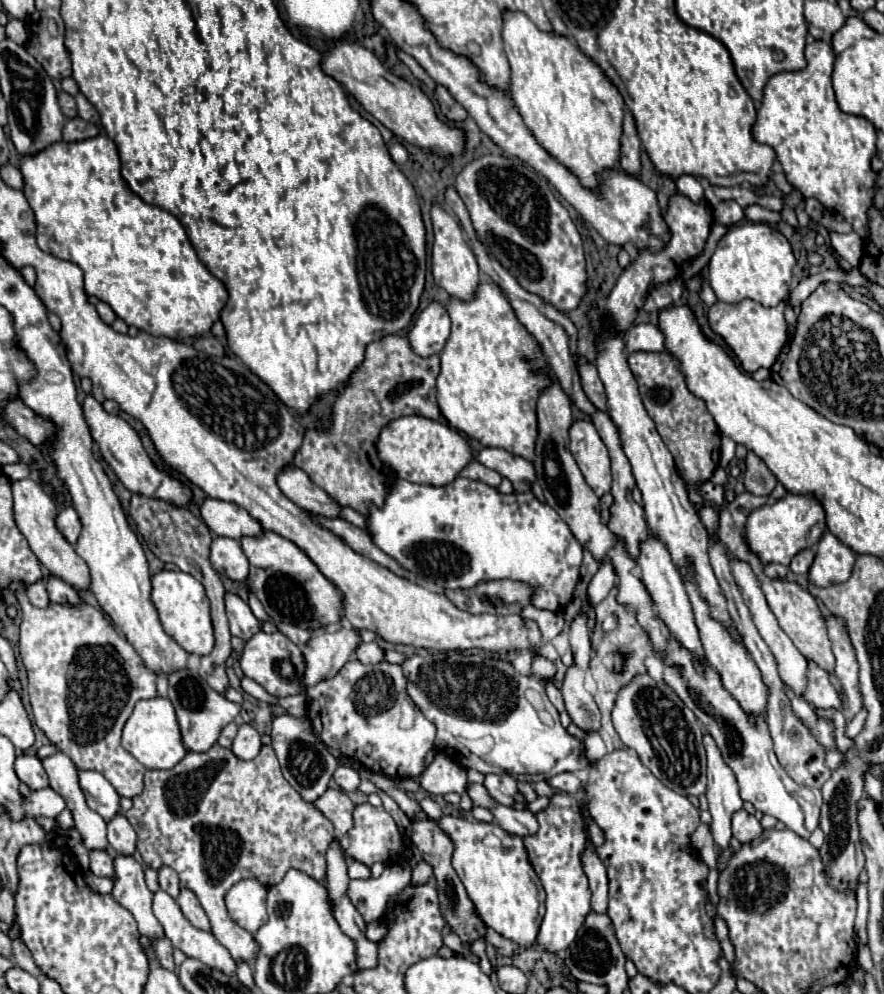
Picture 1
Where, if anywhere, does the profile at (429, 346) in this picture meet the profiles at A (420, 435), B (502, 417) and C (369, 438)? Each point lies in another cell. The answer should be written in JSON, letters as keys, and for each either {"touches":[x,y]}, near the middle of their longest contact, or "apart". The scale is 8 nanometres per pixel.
{"A":"apart","B":{"touches":[450,328]},"C":{"touches":[415,352]}}

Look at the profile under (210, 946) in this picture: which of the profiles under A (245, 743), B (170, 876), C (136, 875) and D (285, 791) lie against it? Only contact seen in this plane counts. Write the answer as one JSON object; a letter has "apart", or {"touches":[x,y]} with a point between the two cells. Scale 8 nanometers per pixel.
{"A":"apart","B":{"touches":[167,893]},"C":{"touches":[156,916]},"D":{"touches":[223,946]}}

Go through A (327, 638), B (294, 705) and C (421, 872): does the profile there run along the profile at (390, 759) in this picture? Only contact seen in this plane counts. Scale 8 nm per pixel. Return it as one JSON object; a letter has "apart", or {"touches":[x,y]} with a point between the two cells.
{"A":{"touches":[331,677]},"B":{"touches":[306,702]},"C":"apart"}

